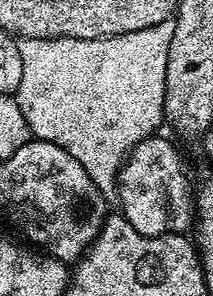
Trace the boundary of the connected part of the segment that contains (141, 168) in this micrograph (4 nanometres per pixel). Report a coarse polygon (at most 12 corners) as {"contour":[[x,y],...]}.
{"contour":[[153,135],[117,175],[121,216],[145,237],[191,228],[178,149]]}

